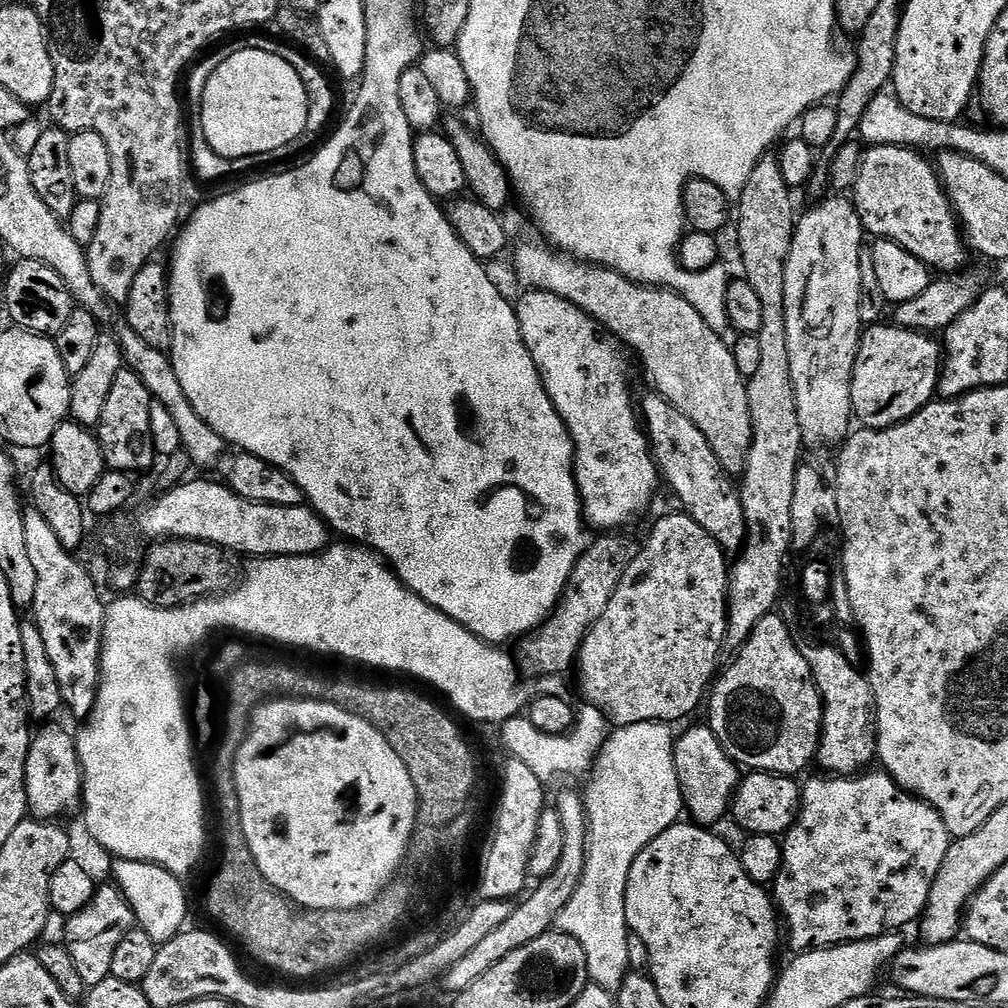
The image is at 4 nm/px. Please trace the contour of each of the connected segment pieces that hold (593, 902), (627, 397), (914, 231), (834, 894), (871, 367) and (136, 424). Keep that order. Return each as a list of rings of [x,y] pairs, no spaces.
[[[667,723],[625,724],[609,735],[591,769],[592,781],[583,793],[588,815],[586,870],[574,898],[566,902],[559,931],[570,934],[586,950],[591,983],[613,994],[619,992],[630,971],[626,922],[626,886],[632,879],[634,858],[642,854],[666,829],[681,819],[685,807],[675,772],[674,733]]]
[[[528,290],[523,293],[525,296],[521,298],[519,301],[518,299],[515,301],[514,307],[516,309],[516,317],[518,318],[518,322],[520,323],[520,329],[522,330],[522,338],[524,339],[524,344],[530,350],[530,354],[534,358],[534,366],[538,371],[540,371],[540,377],[542,378],[542,382],[544,383],[545,390],[548,391],[548,397],[552,399],[554,402],[554,406],[558,410],[558,414],[562,419],[564,419],[564,425],[568,427],[568,433],[570,434],[570,438],[572,439],[572,445],[574,446],[574,450],[576,451],[576,488],[580,491],[580,502],[582,505],[582,511],[584,514],[584,519],[587,521],[589,525],[592,524],[596,528],[596,530],[620,530],[623,529],[625,526],[628,526],[628,523],[631,522],[635,516],[640,516],[643,514],[644,511],[647,510],[648,507],[652,504],[652,499],[656,496],[656,491],[659,490],[660,486],[662,488],[662,475],[660,472],[660,468],[656,465],[656,459],[652,457],[652,445],[648,443],[648,433],[644,431],[642,427],[642,420],[641,417],[638,415],[638,408],[637,405],[634,403],[634,396],[632,400],[632,388],[628,385],[628,364],[624,361],[624,356],[622,353],[619,352],[621,349],[618,347],[617,341],[613,339],[611,335],[604,334],[604,337],[600,340],[600,335],[602,335],[602,329],[599,324],[596,323],[595,320],[592,319],[591,316],[587,316],[581,308],[578,306],[574,306],[572,303],[569,302],[566,298],[558,298],[558,294],[554,294],[553,292],[542,292],[539,290]]]
[[[877,144],[869,147],[864,153],[863,162],[860,163],[858,182],[854,189],[856,212],[860,215],[865,233],[869,237],[893,240],[937,273],[956,274],[967,265],[964,263],[970,257],[970,248],[962,235],[956,210],[940,183],[940,174],[935,163],[924,156],[927,155],[921,154],[915,148],[899,148],[897,144]]]
[[[872,771],[851,776],[819,774],[820,776],[814,777],[808,785],[806,783],[803,785],[800,814],[792,829],[783,837],[784,861],[774,885],[774,903],[786,925],[786,944],[793,948],[791,950],[793,953],[807,952],[813,948],[833,948],[835,944],[849,944],[899,933],[901,931],[899,928],[904,928],[907,924],[915,925],[928,905],[930,890],[938,878],[938,872],[942,870],[942,862],[946,862],[946,850],[950,843],[946,822],[926,801],[918,799],[911,792],[905,792],[887,772]]]
[[[881,322],[871,325],[861,335],[856,365],[852,375],[852,410],[855,419],[866,428],[892,428],[909,420],[930,403],[933,403],[940,386],[942,348],[931,335],[897,328],[895,323]]]
[[[124,367],[114,378],[114,390],[110,390],[110,399],[102,410],[98,425],[98,439],[102,446],[105,465],[113,472],[137,474],[144,472],[158,460],[154,438],[150,434],[150,410],[154,401],[150,390],[130,369]]]

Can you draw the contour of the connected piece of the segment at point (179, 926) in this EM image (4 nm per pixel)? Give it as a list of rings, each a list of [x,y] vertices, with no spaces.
[[[115,859],[112,863],[113,881],[127,898],[132,912],[136,915],[136,924],[146,930],[156,945],[165,944],[183,931],[188,916],[188,898],[182,886],[183,881],[158,864],[145,860]]]

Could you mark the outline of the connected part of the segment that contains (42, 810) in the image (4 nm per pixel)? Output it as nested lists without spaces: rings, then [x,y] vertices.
[[[48,722],[39,733],[33,735],[32,745],[26,754],[26,798],[28,799],[29,813],[37,820],[55,821],[56,816],[64,816],[67,812],[72,812],[81,807],[86,796],[86,781],[84,778],[84,768],[80,765],[80,755],[76,749],[76,737],[70,731],[59,728],[58,725]]]

